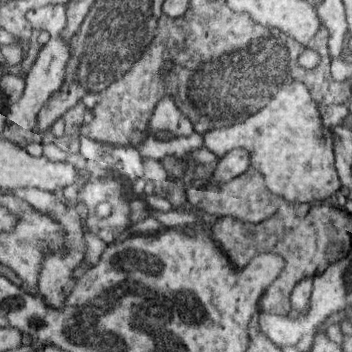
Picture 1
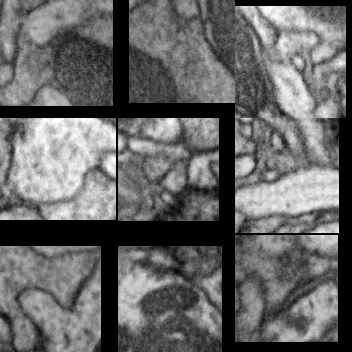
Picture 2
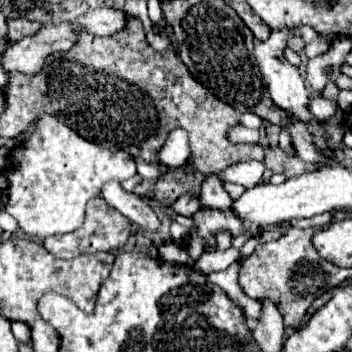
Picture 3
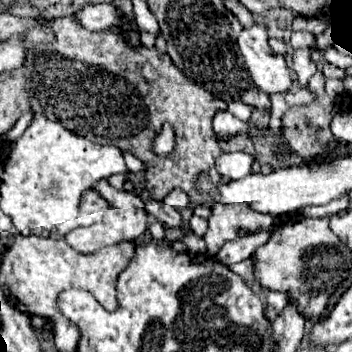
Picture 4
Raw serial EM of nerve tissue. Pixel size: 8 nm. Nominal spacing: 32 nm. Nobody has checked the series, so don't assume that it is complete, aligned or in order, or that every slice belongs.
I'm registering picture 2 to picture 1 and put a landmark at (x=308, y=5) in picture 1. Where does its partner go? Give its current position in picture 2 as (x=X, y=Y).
(x=37, y=8)

